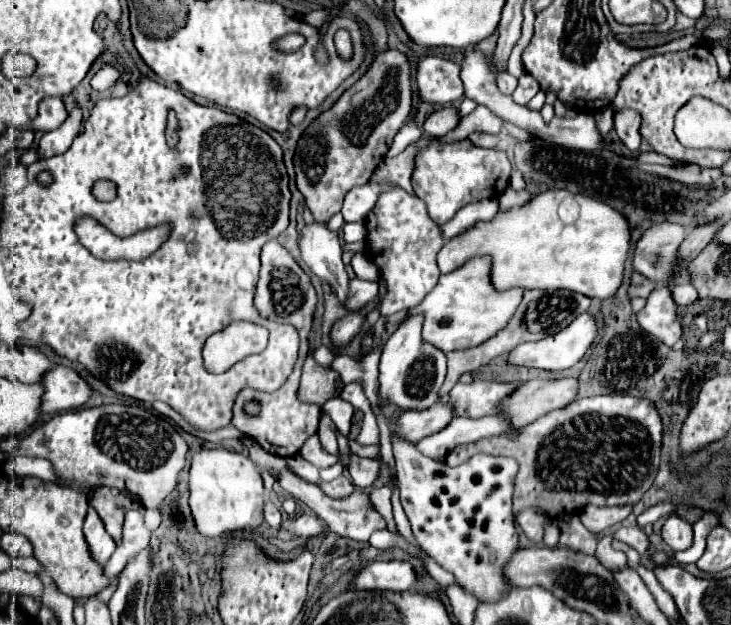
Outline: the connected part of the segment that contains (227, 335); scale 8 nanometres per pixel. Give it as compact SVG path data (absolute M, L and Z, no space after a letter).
M237 322L237 324L229 324L229 328L213 334L205 346L203 346L203 364L209 372L215 372L215 374L221 374L225 372L231 364L235 364L237 360L242 360L249 356L249 354L255 354L259 352L259 348L263 346L263 340L265 336L261 336L261 326L257 324L249 324L249 322Z

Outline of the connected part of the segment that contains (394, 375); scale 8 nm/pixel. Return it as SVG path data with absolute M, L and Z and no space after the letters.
M421 316L403 320L399 324L399 328L393 332L393 336L387 340L381 360L379 360L379 394L381 394L381 398L403 412L429 410L431 406L435 406L439 402L439 390L443 386L443 380L445 380L445 354L421 340Z

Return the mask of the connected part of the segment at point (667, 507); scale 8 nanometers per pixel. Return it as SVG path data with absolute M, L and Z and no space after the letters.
M657 504L657 506L652 506L649 508L649 510L645 510L639 518L637 518L637 522L639 522L639 526L643 528L643 526L647 526L648 524L654 524L656 521L658 521L661 517L663 517L663 514L671 514L673 512L673 504Z

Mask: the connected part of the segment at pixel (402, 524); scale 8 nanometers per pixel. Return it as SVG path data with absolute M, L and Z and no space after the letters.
M397 488L393 490L393 514L395 514L397 530L405 536L407 544L415 546L415 544L417 544L417 540L415 540L415 536L413 536L413 532L411 532L411 526L409 526L409 520L407 520L407 516L405 516L403 508L401 508L401 502L399 502L399 490L397 490Z

